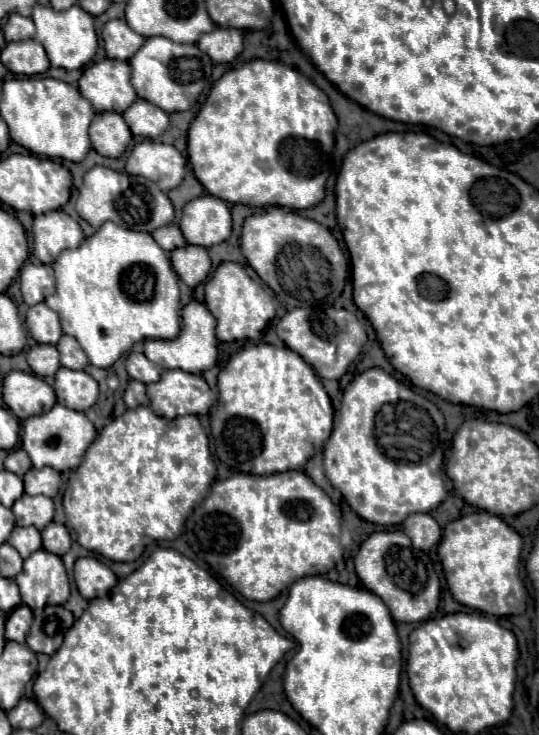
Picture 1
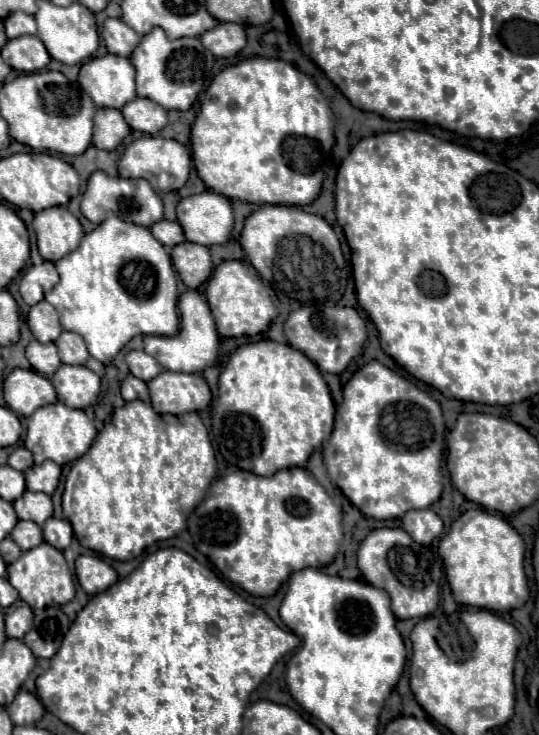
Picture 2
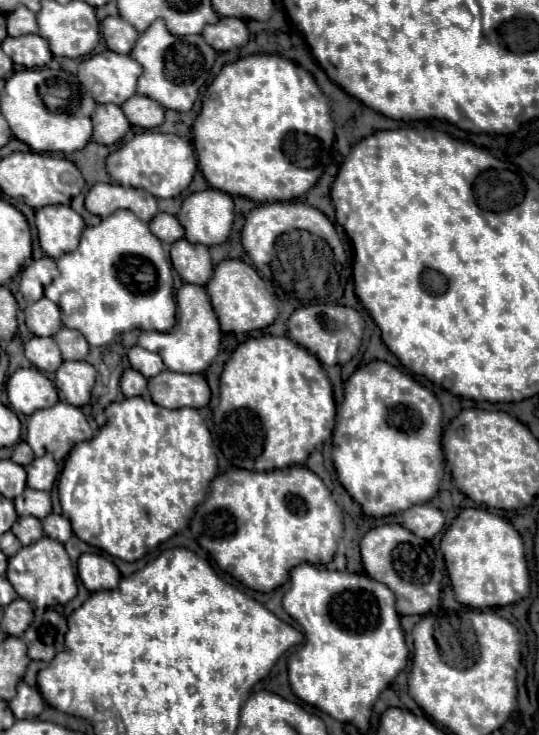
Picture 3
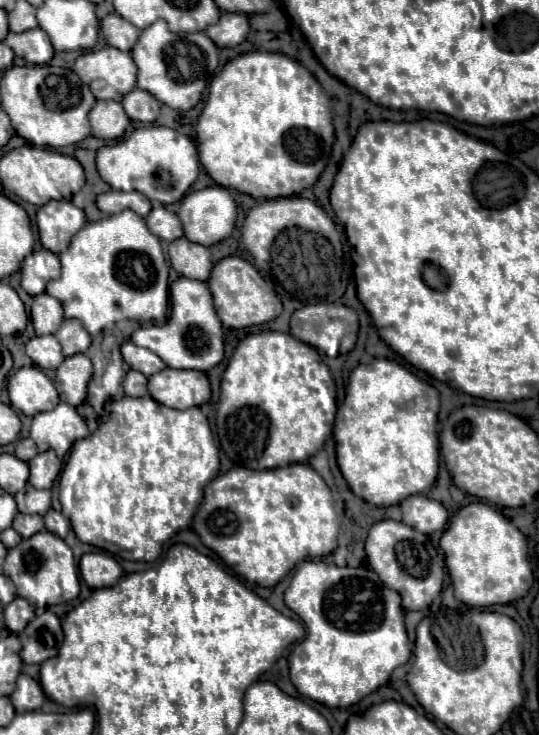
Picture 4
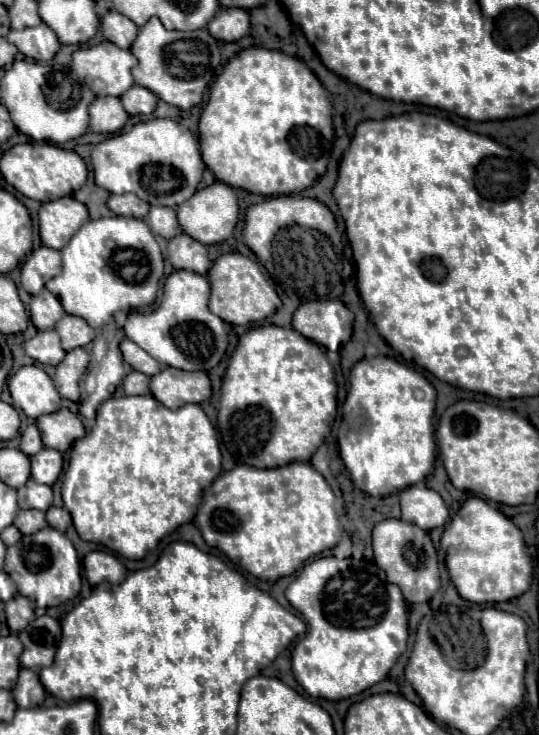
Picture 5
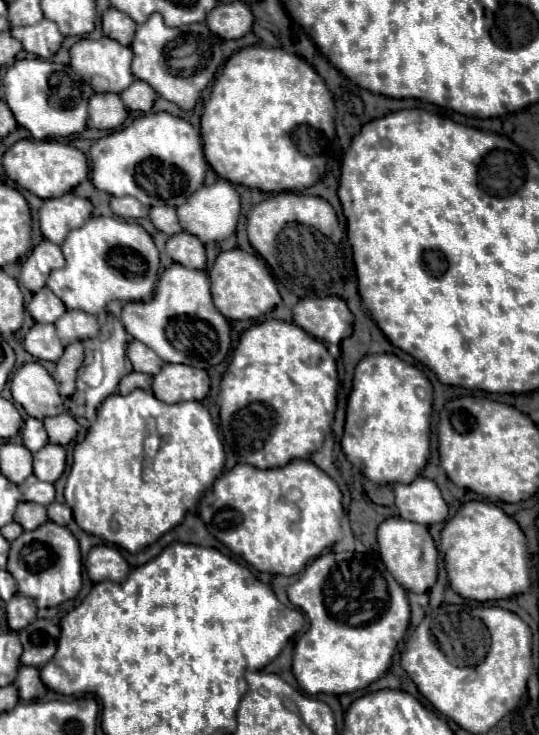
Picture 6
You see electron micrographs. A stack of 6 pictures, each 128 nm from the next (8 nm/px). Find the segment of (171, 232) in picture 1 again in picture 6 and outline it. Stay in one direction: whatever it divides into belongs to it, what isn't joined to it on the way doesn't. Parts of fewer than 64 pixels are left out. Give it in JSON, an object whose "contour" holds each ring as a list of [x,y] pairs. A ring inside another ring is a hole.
{"contour":[[[154,206],[154,208],[150,208],[150,220],[160,232],[164,232],[168,236],[174,236],[174,234],[182,232],[178,216],[176,216],[176,208]]]}

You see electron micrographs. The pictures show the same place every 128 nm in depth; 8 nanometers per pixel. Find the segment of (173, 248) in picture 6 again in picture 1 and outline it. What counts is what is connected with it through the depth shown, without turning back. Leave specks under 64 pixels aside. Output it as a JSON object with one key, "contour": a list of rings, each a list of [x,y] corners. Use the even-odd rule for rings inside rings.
{"contour":[[[186,244],[184,248],[176,248],[176,252],[170,254],[172,254],[172,268],[186,286],[196,288],[200,282],[206,280],[212,268],[206,248]]]}

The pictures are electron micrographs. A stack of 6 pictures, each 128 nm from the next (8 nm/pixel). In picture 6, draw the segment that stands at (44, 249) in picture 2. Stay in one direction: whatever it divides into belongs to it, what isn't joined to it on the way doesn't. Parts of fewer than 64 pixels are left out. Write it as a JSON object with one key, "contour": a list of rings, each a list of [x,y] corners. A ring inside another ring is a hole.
{"contour":[[[64,194],[60,198],[44,200],[38,210],[40,230],[52,244],[62,244],[70,230],[80,228],[92,216],[92,202],[76,194]]]}

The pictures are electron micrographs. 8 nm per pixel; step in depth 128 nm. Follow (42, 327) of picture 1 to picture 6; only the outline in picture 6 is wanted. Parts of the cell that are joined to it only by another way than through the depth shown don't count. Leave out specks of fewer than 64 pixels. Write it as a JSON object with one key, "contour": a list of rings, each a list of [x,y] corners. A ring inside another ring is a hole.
{"contour":[[[42,288],[40,292],[34,294],[32,302],[28,304],[28,312],[38,324],[52,324],[66,312],[66,308],[52,290]]]}

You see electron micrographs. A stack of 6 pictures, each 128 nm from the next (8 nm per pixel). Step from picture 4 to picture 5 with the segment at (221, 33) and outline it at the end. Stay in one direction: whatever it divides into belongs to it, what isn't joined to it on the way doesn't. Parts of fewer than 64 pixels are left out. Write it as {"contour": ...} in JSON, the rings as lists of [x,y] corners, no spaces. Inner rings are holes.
{"contour":[[[222,8],[212,24],[208,24],[208,32],[222,42],[236,42],[244,38],[250,30],[248,12],[242,8]]]}

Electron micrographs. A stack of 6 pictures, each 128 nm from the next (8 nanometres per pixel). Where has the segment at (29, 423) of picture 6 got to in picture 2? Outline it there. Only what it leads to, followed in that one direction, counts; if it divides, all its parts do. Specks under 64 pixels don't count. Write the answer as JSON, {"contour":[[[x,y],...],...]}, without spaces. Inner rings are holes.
{"contour":[[[14,448],[12,450],[12,454],[8,456],[8,466],[12,466],[12,468],[16,468],[16,470],[20,470],[20,472],[24,472],[26,468],[30,468],[34,464],[34,460],[32,460],[32,452],[28,452],[26,448]]]}

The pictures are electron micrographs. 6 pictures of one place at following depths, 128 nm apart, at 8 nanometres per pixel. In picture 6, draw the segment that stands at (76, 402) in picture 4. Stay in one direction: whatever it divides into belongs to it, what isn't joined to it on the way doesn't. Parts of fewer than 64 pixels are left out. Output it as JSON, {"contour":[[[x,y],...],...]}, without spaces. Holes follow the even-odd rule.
{"contour":[[[76,342],[76,344],[70,344],[64,350],[64,356],[56,362],[54,380],[58,382],[62,398],[68,398],[68,396],[74,394],[74,390],[76,390],[76,386],[74,386],[76,372],[82,366],[82,360],[84,360],[84,346],[80,342]]]}

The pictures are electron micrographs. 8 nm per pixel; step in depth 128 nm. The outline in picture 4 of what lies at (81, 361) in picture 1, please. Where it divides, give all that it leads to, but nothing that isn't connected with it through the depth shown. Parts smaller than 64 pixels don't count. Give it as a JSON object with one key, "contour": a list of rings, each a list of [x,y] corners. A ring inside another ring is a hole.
{"contour":[[[64,320],[60,330],[54,334],[60,340],[64,356],[74,356],[80,352],[86,352],[90,346],[90,336],[84,330],[84,326],[78,320]]]}

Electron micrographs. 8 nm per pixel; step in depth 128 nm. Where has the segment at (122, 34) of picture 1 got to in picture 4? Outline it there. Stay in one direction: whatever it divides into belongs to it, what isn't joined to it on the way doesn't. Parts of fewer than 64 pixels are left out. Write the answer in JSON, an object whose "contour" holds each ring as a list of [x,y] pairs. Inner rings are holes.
{"contour":[[[108,14],[106,18],[102,18],[102,34],[106,42],[122,52],[130,52],[134,48],[138,40],[138,32],[140,30],[134,24],[130,24],[118,14]]]}

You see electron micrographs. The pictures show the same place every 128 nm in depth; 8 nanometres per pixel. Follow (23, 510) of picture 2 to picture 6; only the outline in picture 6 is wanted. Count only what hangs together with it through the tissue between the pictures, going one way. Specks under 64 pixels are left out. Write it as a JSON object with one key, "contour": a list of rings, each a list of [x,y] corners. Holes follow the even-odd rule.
{"contour":[[[30,476],[22,484],[22,495],[23,501],[48,506],[50,502],[54,502],[54,484],[42,482],[42,480],[36,480],[36,476]]]}

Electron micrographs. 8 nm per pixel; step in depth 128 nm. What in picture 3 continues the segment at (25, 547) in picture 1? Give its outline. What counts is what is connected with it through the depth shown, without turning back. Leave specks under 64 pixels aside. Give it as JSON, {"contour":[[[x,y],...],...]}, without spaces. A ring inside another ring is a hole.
{"contour":[[[26,516],[26,518],[18,518],[16,524],[12,526],[12,534],[22,542],[22,546],[28,546],[36,540],[40,540],[44,536],[42,532],[42,522],[36,520],[34,516]]]}

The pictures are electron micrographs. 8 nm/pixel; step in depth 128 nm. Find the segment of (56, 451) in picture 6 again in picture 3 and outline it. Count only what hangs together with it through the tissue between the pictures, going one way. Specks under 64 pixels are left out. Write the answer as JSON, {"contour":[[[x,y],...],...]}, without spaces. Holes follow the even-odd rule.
{"contour":[[[42,456],[36,458],[32,464],[28,464],[26,472],[28,472],[28,486],[32,490],[50,492],[58,476],[58,464],[52,460],[52,456]]]}

